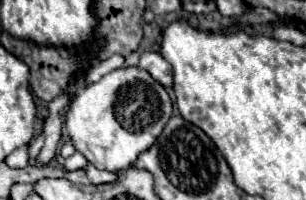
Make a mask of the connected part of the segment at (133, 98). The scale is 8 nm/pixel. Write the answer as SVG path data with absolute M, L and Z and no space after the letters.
M139 66L117 68L99 82L87 84L77 92L65 110L65 130L75 150L95 168L121 172L135 164L137 156L153 146L173 114L167 90Z

